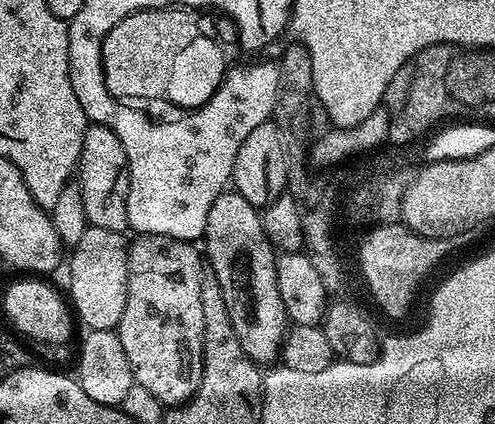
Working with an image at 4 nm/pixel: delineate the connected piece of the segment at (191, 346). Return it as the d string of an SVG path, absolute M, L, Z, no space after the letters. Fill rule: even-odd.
M150 233L132 239L134 241L129 245L127 303L115 332L119 343L123 343L127 363L131 363L134 382L151 391L162 406L180 407L193 398L195 391L199 391L199 383L203 379L203 257L198 246L188 241Z

